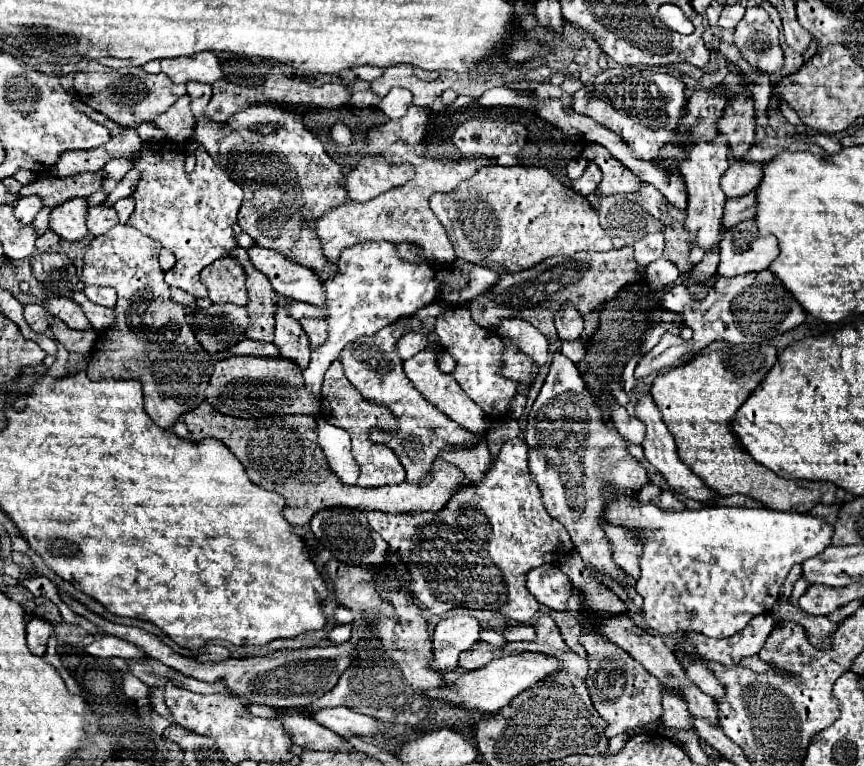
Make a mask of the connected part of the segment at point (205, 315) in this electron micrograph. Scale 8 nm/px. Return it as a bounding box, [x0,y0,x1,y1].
[188,303,248,357]

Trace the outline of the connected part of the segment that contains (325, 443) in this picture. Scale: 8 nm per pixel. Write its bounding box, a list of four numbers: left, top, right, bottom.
[318,419,358,485]

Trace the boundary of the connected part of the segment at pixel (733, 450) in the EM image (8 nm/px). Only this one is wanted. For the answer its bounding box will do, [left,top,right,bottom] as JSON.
[650,341,836,513]

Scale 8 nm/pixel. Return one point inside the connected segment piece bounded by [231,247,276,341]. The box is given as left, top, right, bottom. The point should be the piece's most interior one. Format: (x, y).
(261, 299)

